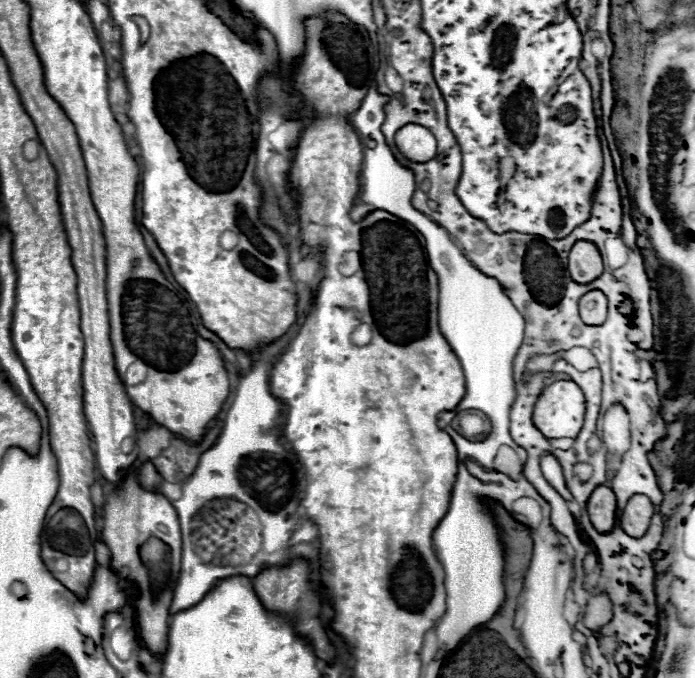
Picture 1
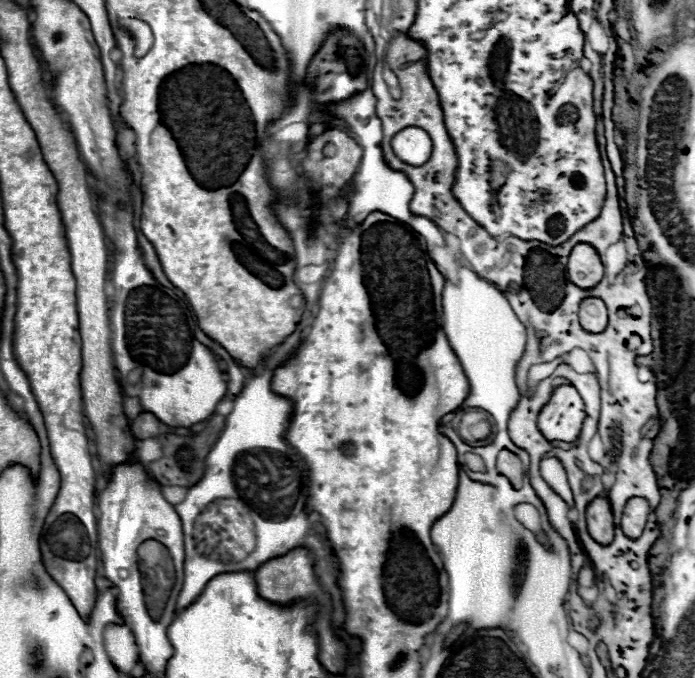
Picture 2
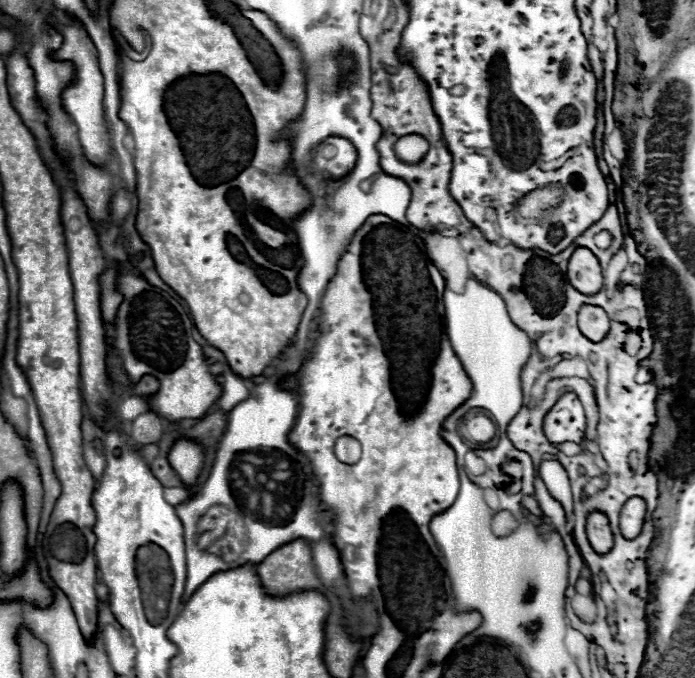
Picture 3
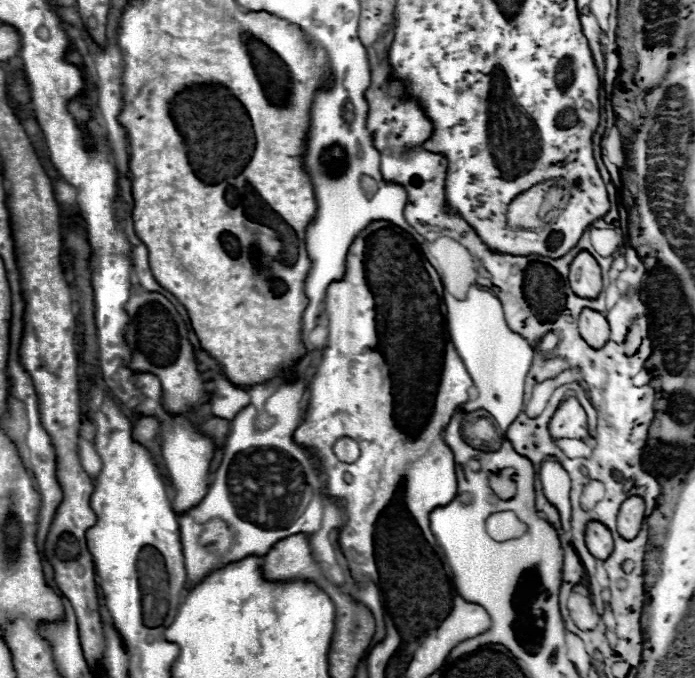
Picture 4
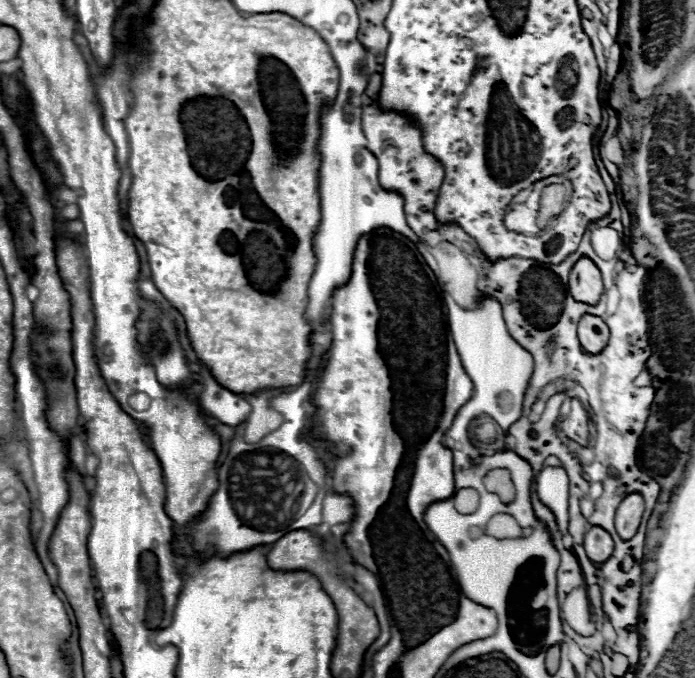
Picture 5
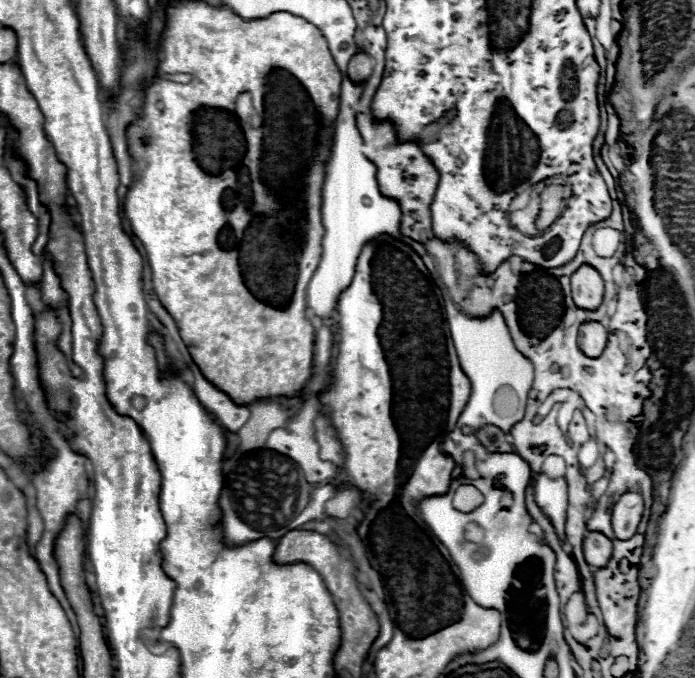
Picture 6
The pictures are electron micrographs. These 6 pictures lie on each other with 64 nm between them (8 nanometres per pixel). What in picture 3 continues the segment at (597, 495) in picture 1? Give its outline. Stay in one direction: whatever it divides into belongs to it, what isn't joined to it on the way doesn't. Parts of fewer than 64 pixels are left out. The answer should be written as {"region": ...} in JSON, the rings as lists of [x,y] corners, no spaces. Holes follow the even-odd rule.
{"region":[[[590,512],[588,520],[586,520],[586,536],[592,544],[592,548],[598,554],[606,554],[610,552],[610,548],[614,546],[614,534],[610,530],[610,522],[608,516],[604,512]]]}

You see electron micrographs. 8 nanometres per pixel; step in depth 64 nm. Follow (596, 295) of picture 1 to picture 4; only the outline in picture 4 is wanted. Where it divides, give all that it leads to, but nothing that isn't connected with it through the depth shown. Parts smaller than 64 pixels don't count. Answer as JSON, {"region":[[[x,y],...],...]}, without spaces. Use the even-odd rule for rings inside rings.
{"region":[[[584,308],[584,312],[578,316],[578,332],[592,348],[602,348],[608,342],[610,326],[604,314],[592,308]]]}

